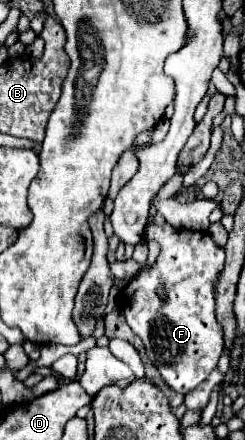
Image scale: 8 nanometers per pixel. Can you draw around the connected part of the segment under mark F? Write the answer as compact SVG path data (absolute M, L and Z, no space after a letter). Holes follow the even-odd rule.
M169 223L157 227L149 225L147 229L153 229L153 235L157 235L157 241L161 243L161 253L157 257L157 263L137 275L123 291L121 291L121 311L127 317L129 327L133 333L143 341L147 357L155 363L165 383L179 395L187 395L193 391L201 381L207 379L207 375L217 367L217 361L223 353L223 329L215 321L215 279L225 263L225 249L219 247L209 233L205 231L189 231L189 229L175 229ZM165 287L165 299L159 297L157 289Z

